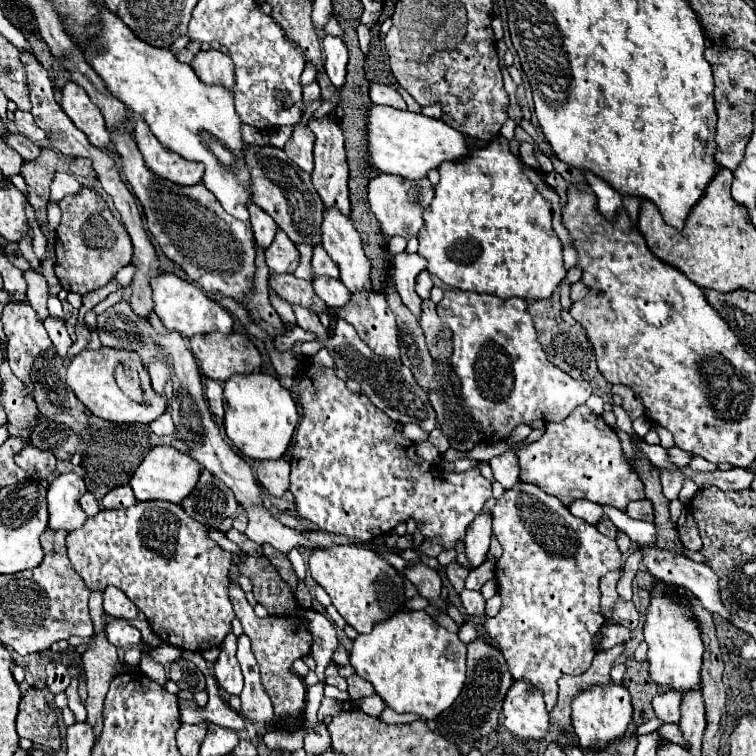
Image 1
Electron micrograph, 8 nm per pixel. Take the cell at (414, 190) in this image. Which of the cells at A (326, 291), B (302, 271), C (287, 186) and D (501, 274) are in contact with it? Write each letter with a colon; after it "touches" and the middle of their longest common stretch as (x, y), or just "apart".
A: apart
B: apart
C: apart
D: touches (431, 199)

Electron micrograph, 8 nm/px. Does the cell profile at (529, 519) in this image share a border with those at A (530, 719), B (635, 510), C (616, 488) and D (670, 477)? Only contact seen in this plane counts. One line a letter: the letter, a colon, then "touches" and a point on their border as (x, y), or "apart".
A: touches (536, 687)
B: apart
C: touches (545, 492)
D: apart

